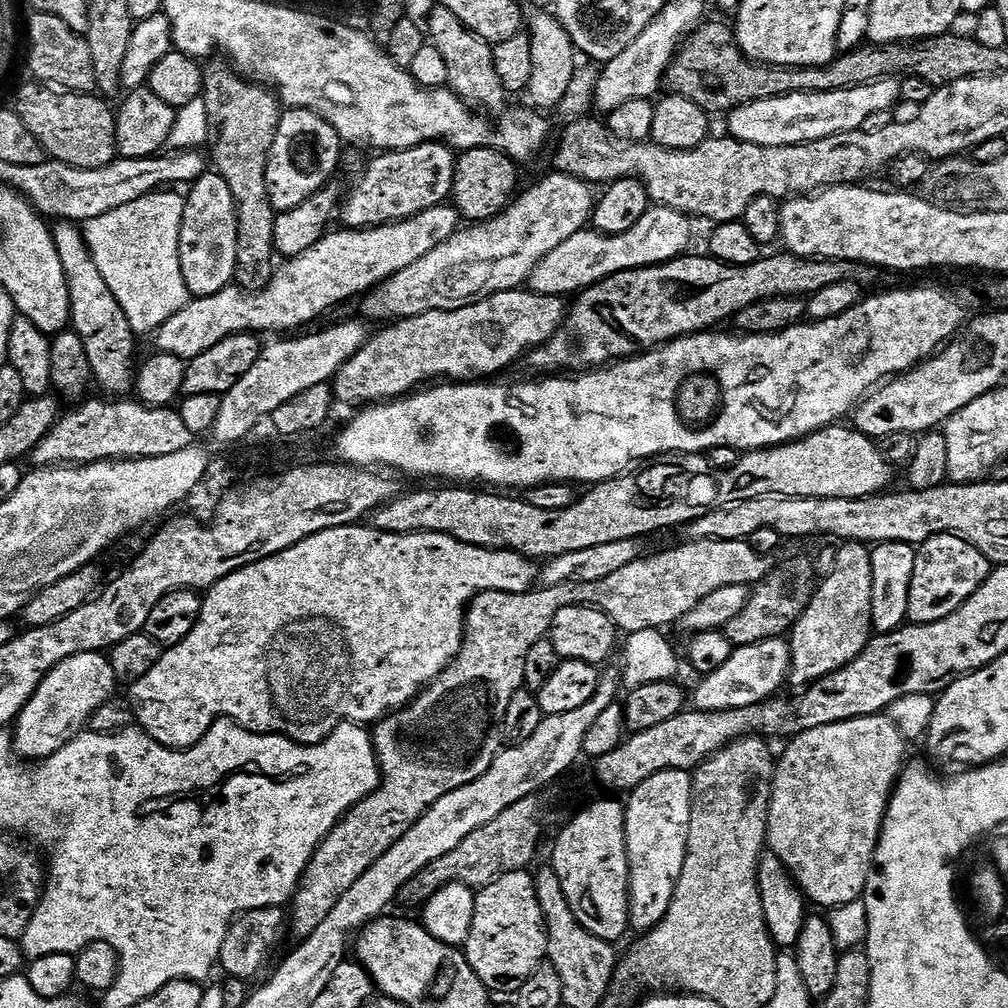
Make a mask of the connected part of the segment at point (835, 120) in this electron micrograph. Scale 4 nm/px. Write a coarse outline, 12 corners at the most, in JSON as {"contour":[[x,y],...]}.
{"contour":[[893,78],[727,113],[731,139],[794,146],[893,111]]}

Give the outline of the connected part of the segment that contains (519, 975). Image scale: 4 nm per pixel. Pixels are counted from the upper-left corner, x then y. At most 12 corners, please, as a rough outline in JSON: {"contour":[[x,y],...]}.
{"contour":[[531,871],[476,892],[462,951],[492,994],[545,963]]}

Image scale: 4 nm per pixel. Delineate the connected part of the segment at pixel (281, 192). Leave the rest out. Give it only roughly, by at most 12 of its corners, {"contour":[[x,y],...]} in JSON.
{"contour":[[293,108],[266,166],[277,213],[336,176],[342,141],[329,120]]}

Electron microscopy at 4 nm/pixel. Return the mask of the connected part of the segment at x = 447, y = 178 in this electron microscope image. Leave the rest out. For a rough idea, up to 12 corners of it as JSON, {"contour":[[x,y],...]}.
{"contour":[[443,142],[376,154],[344,228],[405,220],[451,197]]}

